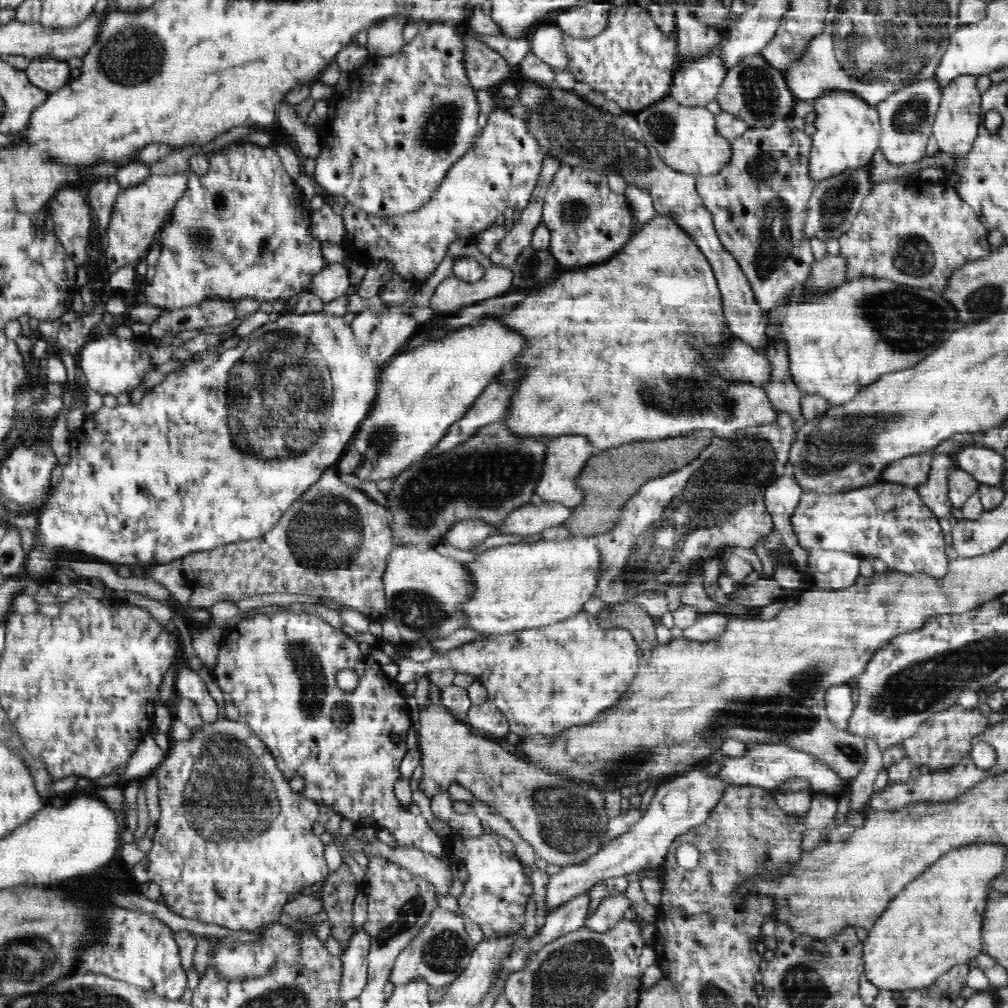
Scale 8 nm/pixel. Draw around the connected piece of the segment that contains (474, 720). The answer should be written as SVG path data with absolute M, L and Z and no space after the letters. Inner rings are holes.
M488 699L483 704L471 704L464 723L470 728L488 731L500 738L510 732L509 722L502 711Z

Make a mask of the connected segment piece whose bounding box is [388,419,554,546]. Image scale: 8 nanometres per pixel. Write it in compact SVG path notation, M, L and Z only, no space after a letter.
M506 419L481 425L480 428L478 428L470 438L464 440L462 444L454 445L452 448L446 449L445 452L438 453L437 456L424 457L412 463L408 468L405 468L402 474L398 474L398 480L393 479L392 492L388 494L388 512L390 512L390 516L392 516L392 530L390 532L394 532L396 536L400 536L406 546L409 546L408 542L410 542L410 544L434 544L434 542L442 542L442 540L446 538L446 530L450 531L450 528L459 520L467 518L482 519L486 523L497 525L498 523L503 523L503 520L508 518L512 511L535 501L535 488L543 474L543 464L546 462L548 444L550 444L554 438L552 438L552 436L550 436L550 438L536 438L532 436L530 436L530 438L516 438L516 436L523 435L510 434L510 432L515 431L508 430L508 428L506 428L508 421L504 422L504 420Z

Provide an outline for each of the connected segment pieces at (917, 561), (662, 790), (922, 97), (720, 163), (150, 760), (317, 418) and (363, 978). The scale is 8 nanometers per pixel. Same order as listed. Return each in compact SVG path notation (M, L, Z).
M885 481L876 483L875 485L870 485L864 488L855 488L848 492L843 492L843 494L836 495L816 495L816 494L802 494L800 497L800 502L798 506L794 509L794 514L791 516L791 523L794 534L796 535L796 540L798 544L805 548L807 551L810 549L818 548L824 550L838 550L842 552L850 552L854 555L860 556L861 558L870 559L880 559L881 562L888 565L888 570L898 571L903 573L927 573L928 576L942 577L944 576L946 569L948 568L948 558L944 551L946 550L946 542L944 541L944 533L942 533L942 528L938 523L939 517L928 508L919 495L918 489L912 488L910 485L900 484L896 481Z
M692 770L680 778L664 781L656 789L644 814L628 832L610 839L610 842L606 842L590 859L577 865L566 866L558 874L552 875L546 886L546 906L556 910L573 897L589 891L598 880L624 877L645 869L655 871L656 866L665 861L668 849L676 838L686 835L710 818L715 804L723 798L724 792L724 784L718 778L708 778L702 770Z
M935 75L926 80L918 80L914 84L897 89L876 104L881 125L879 149L888 162L892 164L909 164L920 162L926 157L926 150L936 113L943 98L942 83Z
M668 96L633 116L642 129L644 140L648 140L662 161L677 172L694 176L716 175L731 162L732 142L719 132L715 114L705 107L686 107Z
M151 737L139 740L136 752L129 758L126 773L128 777L147 777L155 772L156 767L164 760L165 754Z
M323 312L286 313L281 314L274 322L266 322L260 330L251 332L234 348L223 352L211 352L201 360L178 366L166 380L157 384L152 392L146 393L140 402L109 409L104 405L95 413L86 414L82 425L70 435L70 462L62 469L60 482L49 492L46 504L35 511L37 528L33 534L31 553L23 562L25 572L40 583L44 578L51 576L58 565L63 565L64 560L61 559L66 554L110 563L113 566L138 564L150 567L178 560L192 552L209 551L225 544L252 540L266 534L300 495L318 483L328 470L336 470L336 463L342 458L349 443L354 440L360 423L375 404L380 369L381 366L364 352L343 316Z
M361 929L350 940L342 956L343 975L339 987L338 999L346 1004L352 998L359 998L367 983L368 953L370 939Z

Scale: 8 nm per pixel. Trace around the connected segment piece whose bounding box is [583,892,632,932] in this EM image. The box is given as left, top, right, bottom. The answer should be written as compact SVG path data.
M626 893L607 895L592 914L584 919L585 928L595 929L596 932L608 932L624 916L632 913L630 899Z

